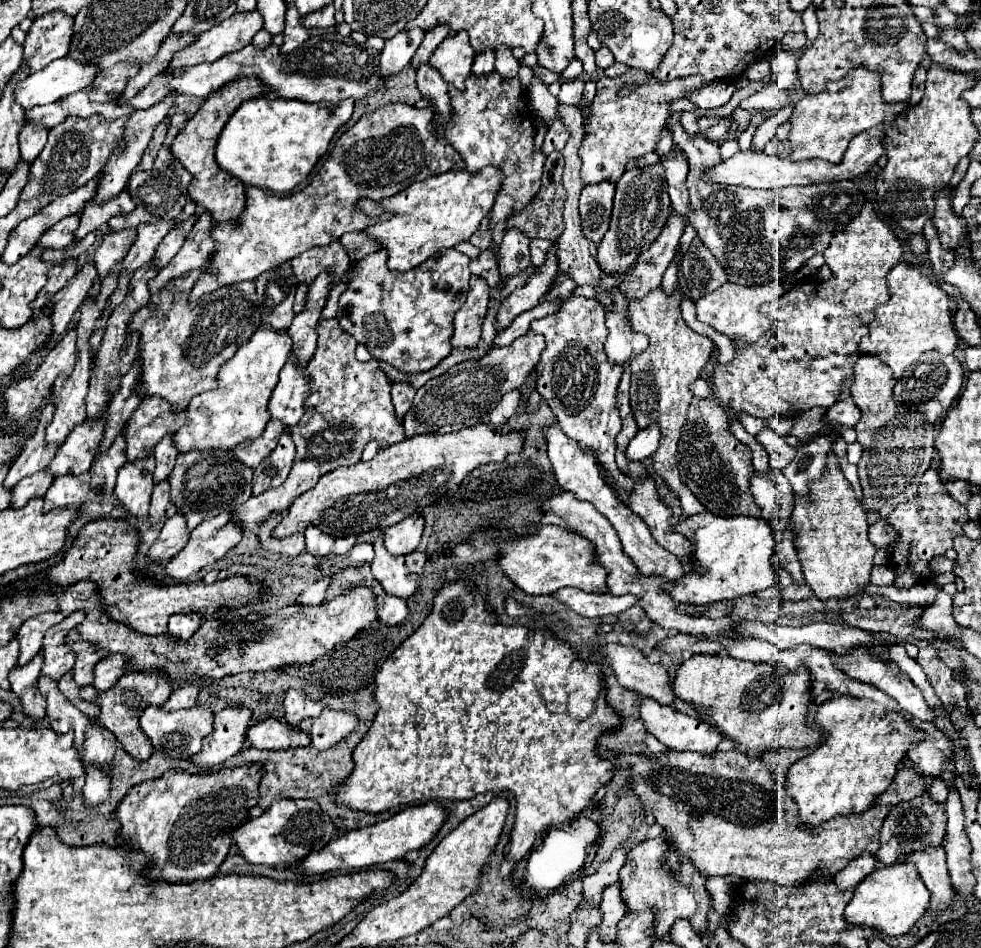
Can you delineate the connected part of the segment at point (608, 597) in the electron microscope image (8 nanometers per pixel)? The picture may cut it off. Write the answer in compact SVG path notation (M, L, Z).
M561 589L553 597L557 597L561 603L565 603L567 607L571 607L575 613L583 617L619 615L639 603L639 597L635 595L621 595L621 597L615 597L611 593L595 595L581 589Z

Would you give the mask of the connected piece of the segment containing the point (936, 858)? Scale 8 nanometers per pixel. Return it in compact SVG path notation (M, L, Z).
M943 845L903 853L901 861L903 859L905 861L911 861L911 859L915 861L925 887L931 891L931 905L929 905L931 913L937 915L943 909L947 909L947 905L953 899L953 889L951 889L951 881L949 881L949 871L947 871L947 863L945 863Z

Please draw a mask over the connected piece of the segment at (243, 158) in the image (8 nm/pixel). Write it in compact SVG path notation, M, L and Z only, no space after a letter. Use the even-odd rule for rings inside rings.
M265 97L245 101L219 137L217 163L245 185L269 189L273 193L293 191L327 153L337 129L351 119L353 103L355 101L347 99L339 105L313 105L299 99Z

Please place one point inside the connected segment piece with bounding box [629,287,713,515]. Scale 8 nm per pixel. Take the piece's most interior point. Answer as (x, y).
(660, 377)

